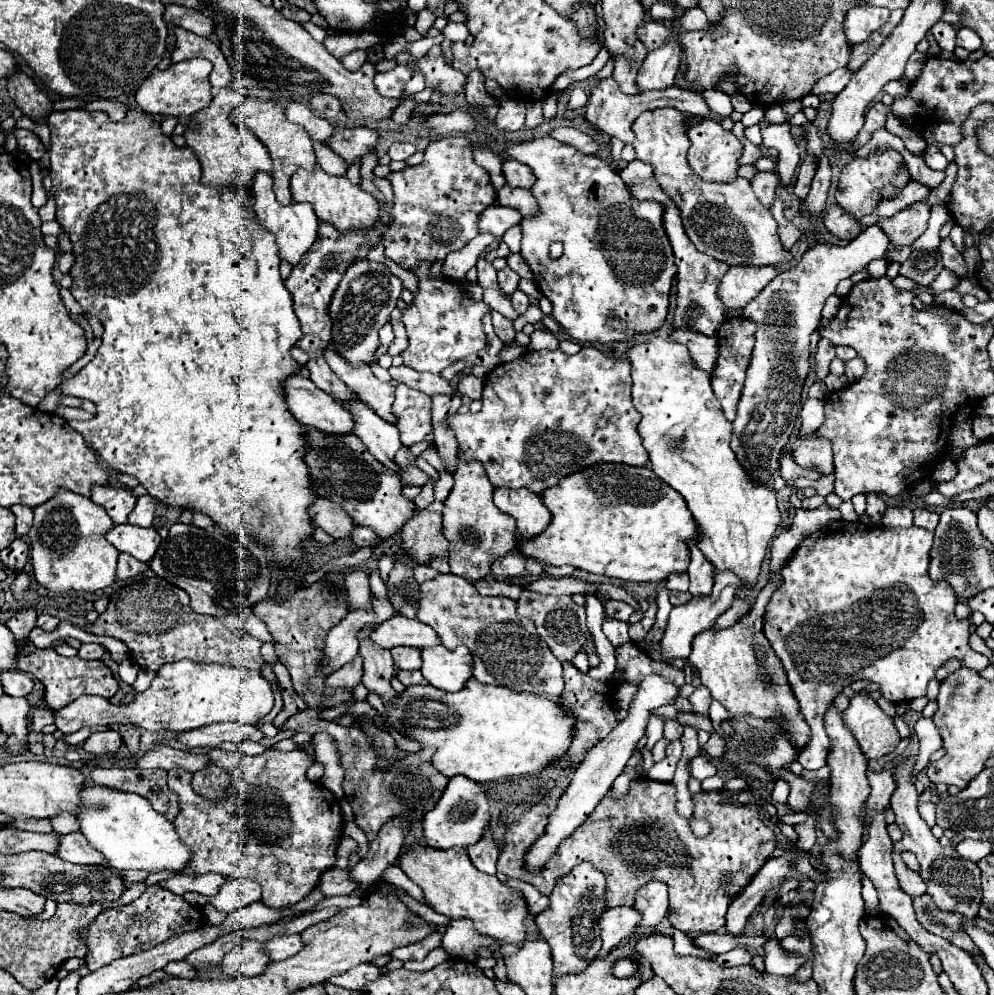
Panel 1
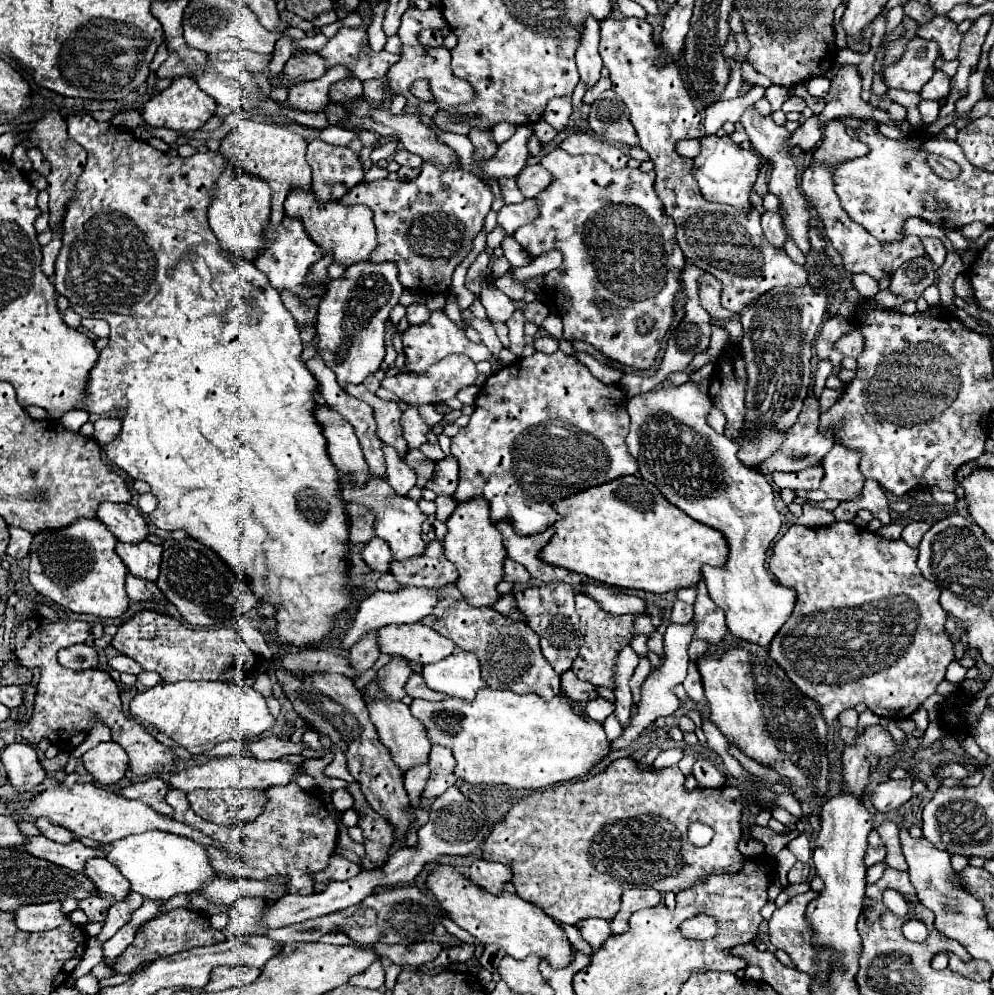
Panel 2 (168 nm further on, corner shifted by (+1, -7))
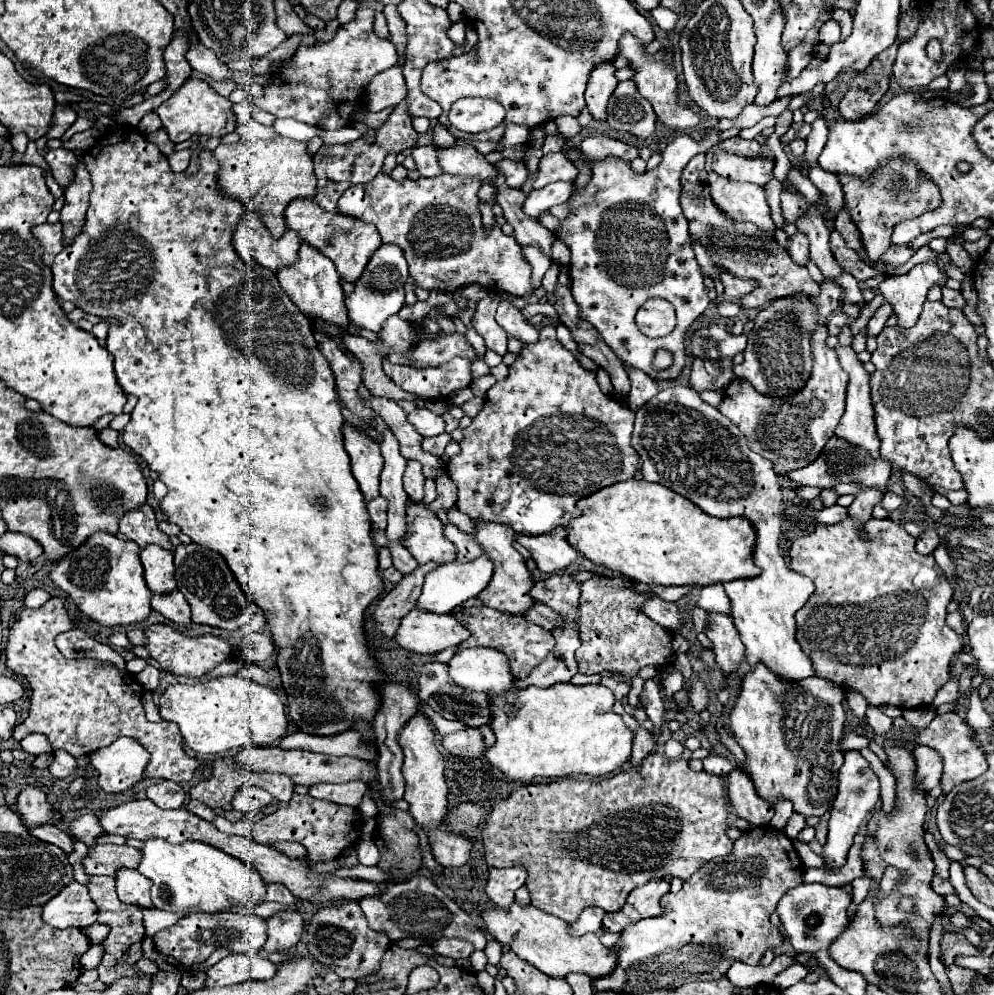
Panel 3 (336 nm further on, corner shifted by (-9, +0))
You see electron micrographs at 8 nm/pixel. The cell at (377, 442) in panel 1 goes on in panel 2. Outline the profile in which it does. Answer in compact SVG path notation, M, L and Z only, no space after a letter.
M384 445L384 455L386 455L386 465L388 465L388 471L386 471L388 485L392 485L396 493L406 495L416 483L414 471L400 459L400 455L390 445Z

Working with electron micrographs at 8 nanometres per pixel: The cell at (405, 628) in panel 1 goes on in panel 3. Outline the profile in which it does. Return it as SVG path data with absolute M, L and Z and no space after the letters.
M414 608L402 618L396 642L410 652L436 654L458 646L468 634L470 632L450 614L430 614Z

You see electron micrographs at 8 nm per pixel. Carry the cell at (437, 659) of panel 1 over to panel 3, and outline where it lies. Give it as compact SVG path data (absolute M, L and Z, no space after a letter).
M456 648L456 654L448 662L448 676L454 680L456 686L464 690L474 690L474 692L504 692L512 686L514 676L510 672L508 658L492 648Z

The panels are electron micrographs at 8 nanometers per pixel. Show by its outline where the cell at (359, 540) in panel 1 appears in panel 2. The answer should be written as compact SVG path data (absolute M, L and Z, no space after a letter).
M374 537L370 543L366 543L362 557L374 571L380 571L380 573L390 571L390 563L394 561L388 545L384 543L384 539L378 539L378 537Z

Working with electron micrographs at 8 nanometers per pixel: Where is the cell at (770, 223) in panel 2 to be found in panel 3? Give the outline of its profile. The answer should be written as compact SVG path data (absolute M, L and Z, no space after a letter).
M796 232L794 236L790 236L788 240L788 254L792 256L794 262L798 264L806 264L806 260L810 258L810 252L808 252L808 242L806 242L806 236L802 232Z

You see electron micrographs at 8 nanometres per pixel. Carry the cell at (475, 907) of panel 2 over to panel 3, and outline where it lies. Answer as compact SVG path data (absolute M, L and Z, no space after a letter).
M488 902L482 910L482 920L492 938L496 938L504 946L510 946L522 960L552 978L564 978L570 972L582 972L590 978L596 978L602 974L610 974L610 970L614 968L616 958L612 952L608 952L608 948L600 944L598 934L572 936L564 920L532 904L520 906L518 902L514 902L510 908L500 908Z

